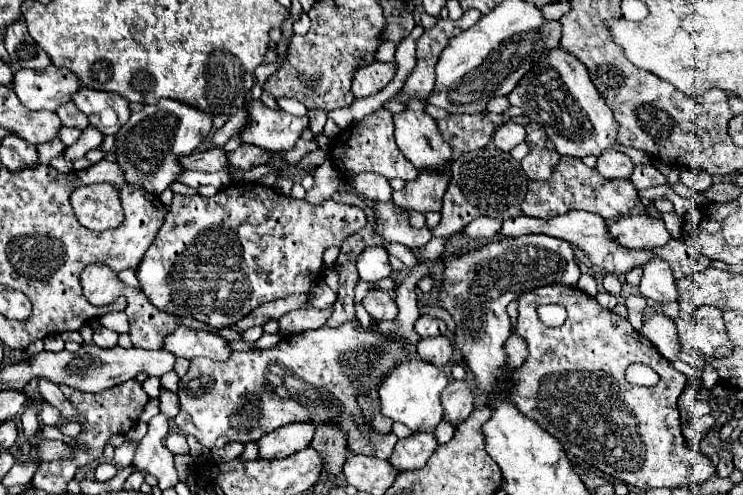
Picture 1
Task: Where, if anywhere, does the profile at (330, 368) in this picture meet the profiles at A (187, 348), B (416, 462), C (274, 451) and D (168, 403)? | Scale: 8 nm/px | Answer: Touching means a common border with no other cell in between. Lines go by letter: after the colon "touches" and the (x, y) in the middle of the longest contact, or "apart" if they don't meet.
A: touches (212, 359)
B: touches (393, 449)
C: touches (285, 425)
D: touches (179, 405)

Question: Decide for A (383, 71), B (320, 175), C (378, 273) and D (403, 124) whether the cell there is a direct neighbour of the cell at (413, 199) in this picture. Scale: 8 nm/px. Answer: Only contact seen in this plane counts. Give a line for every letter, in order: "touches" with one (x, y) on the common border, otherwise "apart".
A: apart
B: apart
C: apart
D: touches (434, 172)

